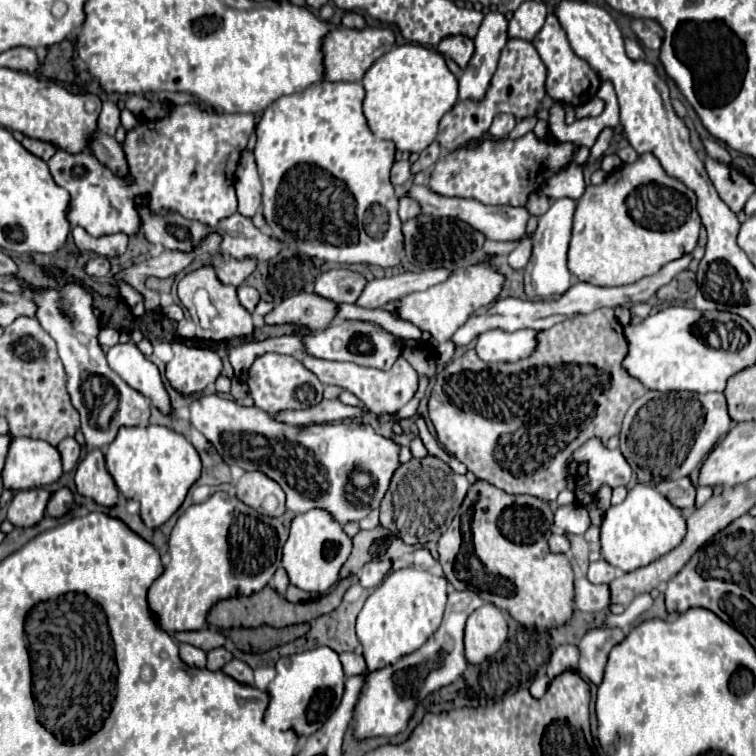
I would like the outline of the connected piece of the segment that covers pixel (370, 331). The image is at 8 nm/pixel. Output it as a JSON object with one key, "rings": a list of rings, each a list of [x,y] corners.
{"rings":[[[346,320],[340,324],[330,324],[324,332],[306,334],[302,338],[302,348],[308,356],[314,356],[314,358],[344,360],[360,366],[374,366],[380,370],[388,370],[394,364],[394,360],[400,356],[398,342],[390,332],[386,332],[374,322],[362,322],[362,320]]]}

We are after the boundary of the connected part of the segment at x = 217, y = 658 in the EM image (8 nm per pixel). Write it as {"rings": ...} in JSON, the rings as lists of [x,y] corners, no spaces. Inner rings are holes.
{"rings":[[[214,648],[208,652],[208,670],[220,670],[228,660],[232,660],[232,654],[226,648]]]}

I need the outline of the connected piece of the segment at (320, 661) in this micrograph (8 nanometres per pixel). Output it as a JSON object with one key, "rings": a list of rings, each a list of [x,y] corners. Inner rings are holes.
{"rings":[[[320,646],[302,654],[284,656],[276,662],[276,678],[268,686],[270,706],[266,710],[266,724],[274,728],[294,728],[300,736],[314,734],[324,720],[338,708],[344,694],[344,668],[338,652],[328,646]]]}

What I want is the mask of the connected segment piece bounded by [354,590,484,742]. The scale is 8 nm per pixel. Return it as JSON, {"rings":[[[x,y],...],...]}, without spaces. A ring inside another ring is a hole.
{"rings":[[[450,592],[440,628],[416,652],[402,656],[396,664],[364,674],[364,688],[354,708],[354,738],[358,742],[378,736],[390,738],[404,732],[414,716],[416,704],[424,702],[444,684],[452,684],[452,680],[458,680],[464,674],[468,664],[464,656],[464,624],[468,616],[482,604],[484,600],[476,592]]]}

